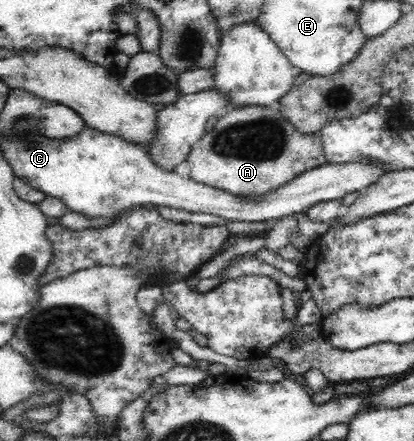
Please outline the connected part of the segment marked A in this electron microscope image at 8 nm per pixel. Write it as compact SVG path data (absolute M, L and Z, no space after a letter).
M279 105L233 108L191 146L186 157L194 182L224 190L235 196L264 196L305 170L326 163L318 134L300 134L286 120Z

